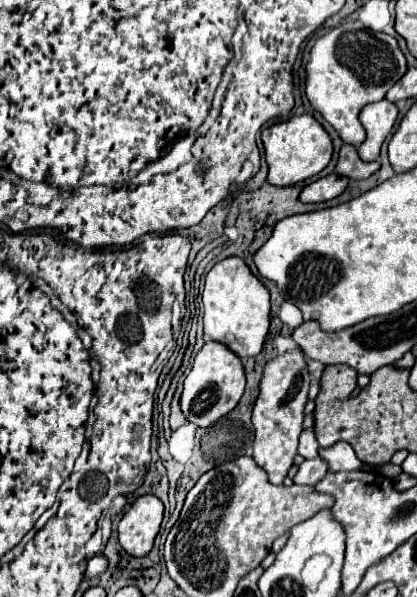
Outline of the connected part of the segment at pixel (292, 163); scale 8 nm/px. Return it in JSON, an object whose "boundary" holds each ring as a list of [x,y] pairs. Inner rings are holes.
{"boundary":[[[310,114],[292,116],[262,130],[262,144],[268,162],[268,182],[272,186],[290,186],[322,172],[332,158],[332,140],[318,120]]]}

